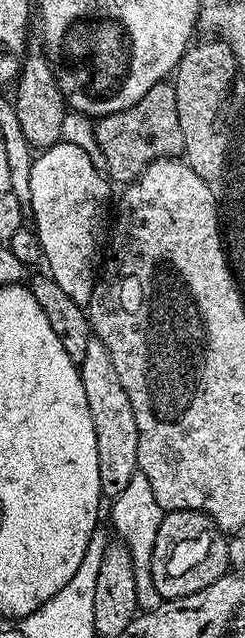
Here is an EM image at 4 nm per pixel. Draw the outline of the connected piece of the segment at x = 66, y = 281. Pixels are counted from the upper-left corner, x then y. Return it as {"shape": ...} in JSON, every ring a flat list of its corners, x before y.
{"shape":[[60,141,56,145,45,148,45,150,43,150,41,154,39,154,37,158,33,160,31,165,31,201,28,209,29,212,32,211,34,213,34,223,32,222,32,227,33,230,37,231,38,240,42,246,44,267,47,267,47,269,50,270,47,271,49,278,54,279,56,281,56,285,60,285,60,289,64,289,64,293,68,293,68,297,72,297,72,301,76,301,77,303,81,303,83,305,89,304,92,293,94,292,94,285,98,282,98,277,100,274,100,259,98,263,97,255,98,246,100,246,101,243,103,246,104,240,108,235,108,219,106,223,106,202,108,202,110,199,109,186,111,187,111,184,108,182,107,176,103,174,101,170,98,170,92,157,86,153,84,149,80,149,79,145]]}

